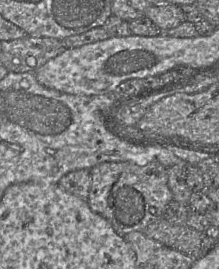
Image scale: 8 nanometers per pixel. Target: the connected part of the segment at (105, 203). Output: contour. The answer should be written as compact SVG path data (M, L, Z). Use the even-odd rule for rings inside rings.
M103 162L91 168L90 174L88 205L92 211L107 219L121 237L131 232L143 233L148 225L162 217L173 200L167 168L158 162L145 166L131 162Z

